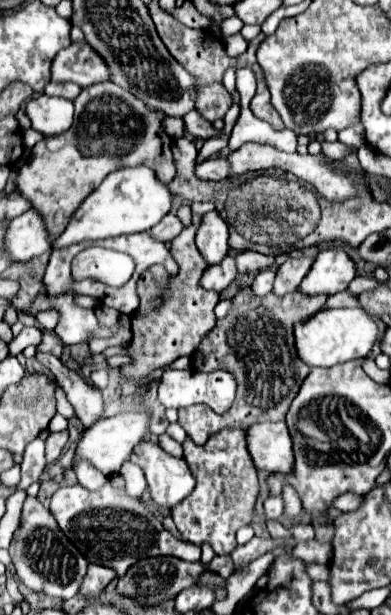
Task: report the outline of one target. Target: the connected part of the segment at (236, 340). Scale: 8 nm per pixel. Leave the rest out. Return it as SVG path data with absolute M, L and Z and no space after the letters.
M242 288L234 296L234 306L232 306L230 314L226 318L220 318L216 322L216 326L212 328L212 332L202 340L202 344L198 346L198 350L192 356L192 364L200 372L212 372L218 368L230 370L238 380L238 394L236 394L232 408L226 414L216 414L214 410L210 410L204 404L196 404L196 406L178 410L178 424L194 440L194 444L200 444L200 446L206 444L210 434L214 434L226 426L244 428L244 426L252 426L256 422L278 422L278 420L286 418L286 410L290 408L290 402L296 398L304 378L310 374L310 366L306 366L296 354L294 324L314 316L318 310L324 308L324 302L326 302L326 298L322 298L322 294L306 296L300 290L296 290L294 294L284 294L284 296L276 296L276 294L256 296L250 288Z

